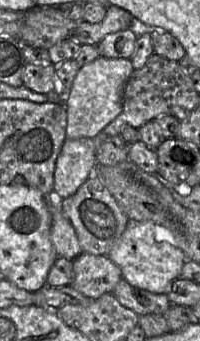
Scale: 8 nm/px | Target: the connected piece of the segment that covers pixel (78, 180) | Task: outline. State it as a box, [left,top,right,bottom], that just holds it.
[53,139,96,197]

